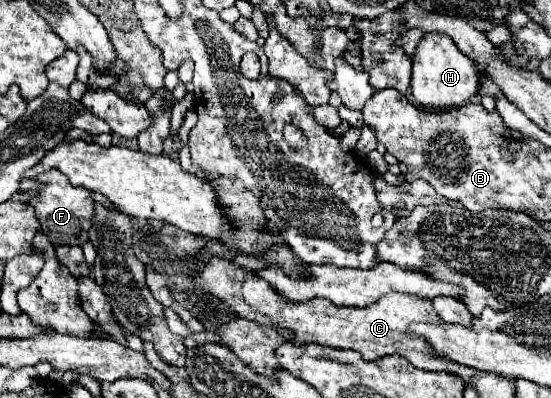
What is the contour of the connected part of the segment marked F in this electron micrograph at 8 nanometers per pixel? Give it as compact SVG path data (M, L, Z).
M49 169L39 175L35 175L35 181L39 183L37 197L31 199L31 205L35 209L35 217L41 225L41 231L49 237L53 245L81 245L87 241L87 233L91 229L91 217L93 217L93 205L91 193L83 187L73 187L67 177L59 169Z

